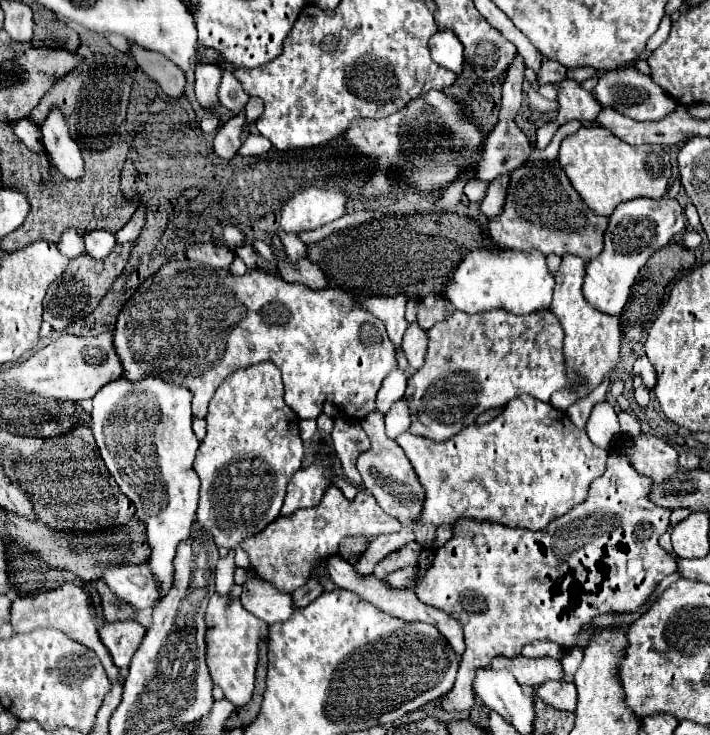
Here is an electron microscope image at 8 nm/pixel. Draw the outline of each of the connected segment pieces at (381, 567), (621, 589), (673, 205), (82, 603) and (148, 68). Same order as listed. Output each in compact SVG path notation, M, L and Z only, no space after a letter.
M416 540L404 544L402 548L394 550L388 558L384 558L382 562L378 562L374 576L376 578L384 578L386 574L392 574L394 570L402 568L402 566L416 566L418 564L418 554L424 550L422 544L418 544Z
M610 450L606 472L592 482L588 500L552 520L546 530L532 532L470 520L454 524L456 536L436 550L432 568L414 590L420 602L456 618L466 634L466 652L460 660L454 688L440 704L442 710L462 712L476 704L476 692L472 686L474 676L478 670L490 666L492 658L516 658L532 640L554 640L562 648L584 648L590 630L580 630L582 624L612 610L636 612L650 598L654 588L674 572L674 556L658 546L658 538L670 526L670 510L650 500L650 486L652 480L638 474L626 456Z
M636 198L622 202L610 216L608 230L604 234L604 250L590 260L586 266L586 282L584 282L584 296L586 300L600 312L604 314L620 314L624 304L628 302L630 288L640 272L640 268L646 264L646 260L652 256L652 252L660 250L670 242L670 238L678 232L684 230L684 216L682 216L682 206L676 200L670 198L660 198L660 200L650 200L650 198Z
M66 582L64 586L50 590L50 592L42 592L36 596L18 596L18 598L14 598L14 602L10 606L10 620L12 620L12 626L16 632L30 632L34 628L58 628L58 630L66 632L72 640L92 648L98 654L98 658L100 658L102 666L106 668L106 674L112 682L114 682L114 678L120 678L120 670L114 666L114 662L110 662L110 654L106 654L106 646L102 646L102 642L98 638L98 630L92 620L88 596L80 586Z
M136 44L130 46L130 56L134 58L134 62L146 72L148 78L152 78L154 82L160 84L160 88L164 90L164 94L178 98L184 92L186 86L186 76L184 72L174 66L168 58L164 58L158 52L150 52L144 50Z

